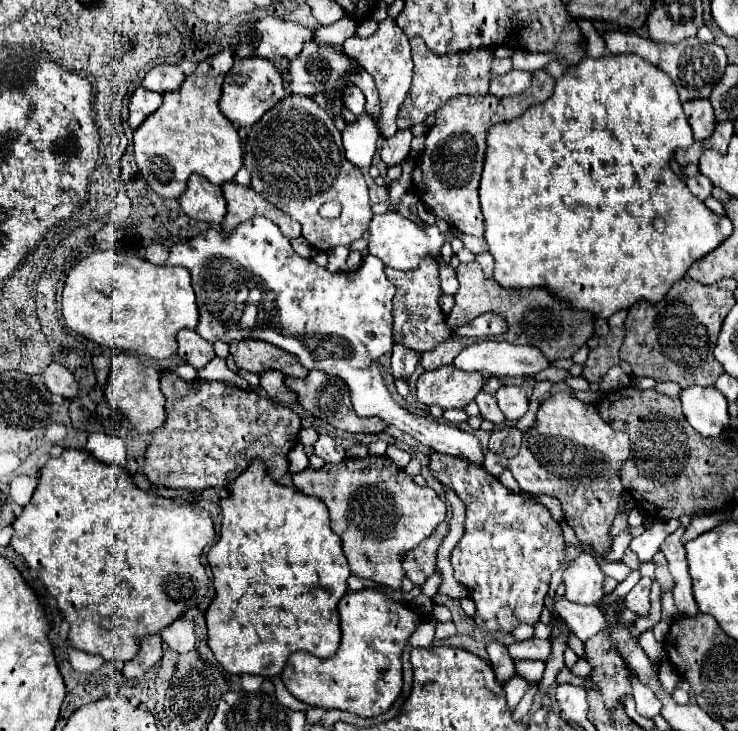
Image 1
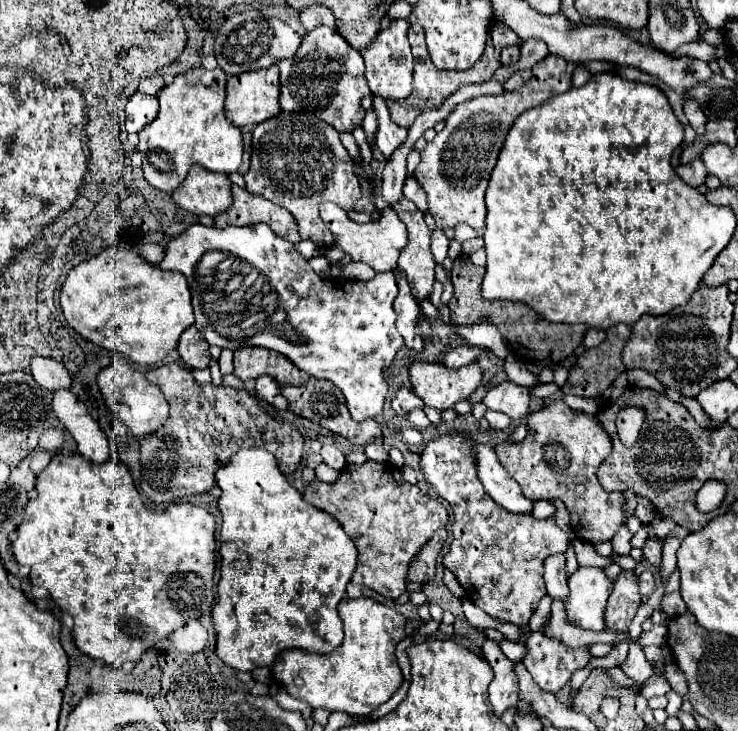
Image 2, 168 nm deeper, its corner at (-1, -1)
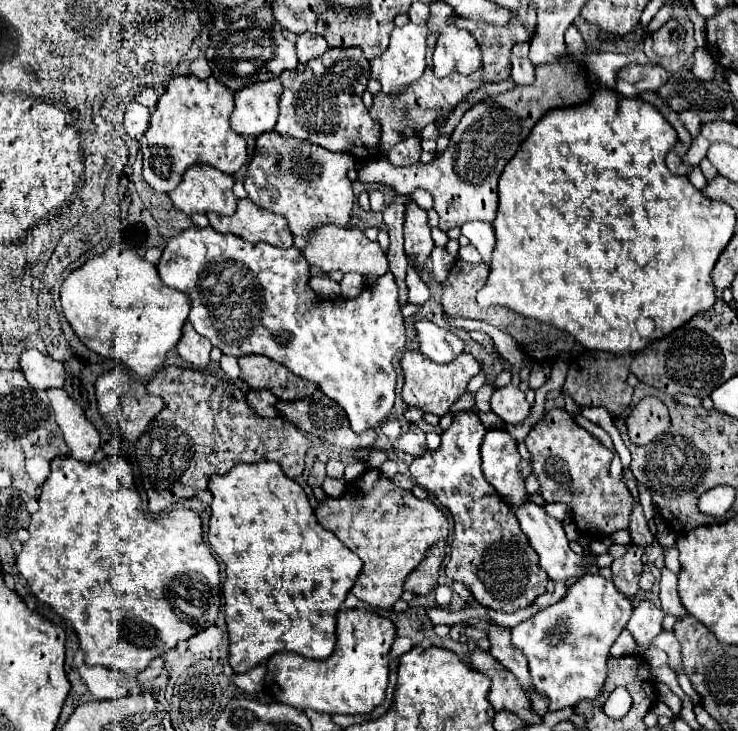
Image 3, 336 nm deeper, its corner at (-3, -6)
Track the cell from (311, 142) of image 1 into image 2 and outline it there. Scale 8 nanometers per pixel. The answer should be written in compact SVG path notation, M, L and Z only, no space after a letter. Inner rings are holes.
M279 112L279 116L269 118L255 126L251 166L243 178L247 182L249 192L263 196L263 198L275 202L277 206L287 208L293 214L293 218L299 224L299 232L301 232L303 240L313 240L319 246L333 246L335 238L319 216L319 204L329 200L329 202L343 206L343 210L347 210L347 212L353 210L355 202L363 196L359 178L355 176L353 168L355 168L355 162L351 160L349 152L341 144L339 132L333 126L329 126L321 118L315 118L313 114L307 114L307 112Z

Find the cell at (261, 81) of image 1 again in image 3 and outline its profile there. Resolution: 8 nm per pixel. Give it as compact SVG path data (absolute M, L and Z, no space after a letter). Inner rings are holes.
M271 79L255 83L235 93L235 111L231 115L231 127L239 135L261 135L273 131L279 117L281 81Z

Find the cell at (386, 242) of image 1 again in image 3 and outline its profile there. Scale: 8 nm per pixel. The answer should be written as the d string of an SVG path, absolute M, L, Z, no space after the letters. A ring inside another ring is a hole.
M331 225L315 227L315 231L311 231L305 245L301 247L301 253L307 259L309 267L317 267L323 273L353 271L359 275L385 275L385 271L389 269L387 255L379 247L379 243L371 243L357 227L331 227Z

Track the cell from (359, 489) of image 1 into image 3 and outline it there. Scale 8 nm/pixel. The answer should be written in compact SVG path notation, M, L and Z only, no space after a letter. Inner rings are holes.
M369 469L359 479L349 481L339 499L327 497L325 501L321 501L315 509L315 515L317 515L317 521L327 531L331 531L335 537L339 537L363 561L363 569L361 569L351 593L357 599L361 599L377 609L385 609L385 611L393 609L393 603L399 601L407 575L425 559L427 549L431 545L435 545L439 539L447 539L447 517L441 513L441 509L431 501L417 499L411 491L403 491L403 489L395 487L379 469Z

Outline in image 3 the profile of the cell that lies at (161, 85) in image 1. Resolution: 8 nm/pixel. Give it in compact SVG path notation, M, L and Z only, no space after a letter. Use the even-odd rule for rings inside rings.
M143 89L143 91L135 97L135 101L137 101L137 103L143 103L149 111L153 111L155 105L157 105L157 95L155 95L153 89Z

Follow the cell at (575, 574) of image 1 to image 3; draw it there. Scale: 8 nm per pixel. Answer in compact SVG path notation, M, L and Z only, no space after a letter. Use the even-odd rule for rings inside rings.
M585 575L569 587L559 603L537 611L511 629L511 643L525 653L533 689L549 699L549 711L573 707L583 699L597 699L601 695L607 679L609 649L627 627L631 611L631 599L613 581L601 575Z

